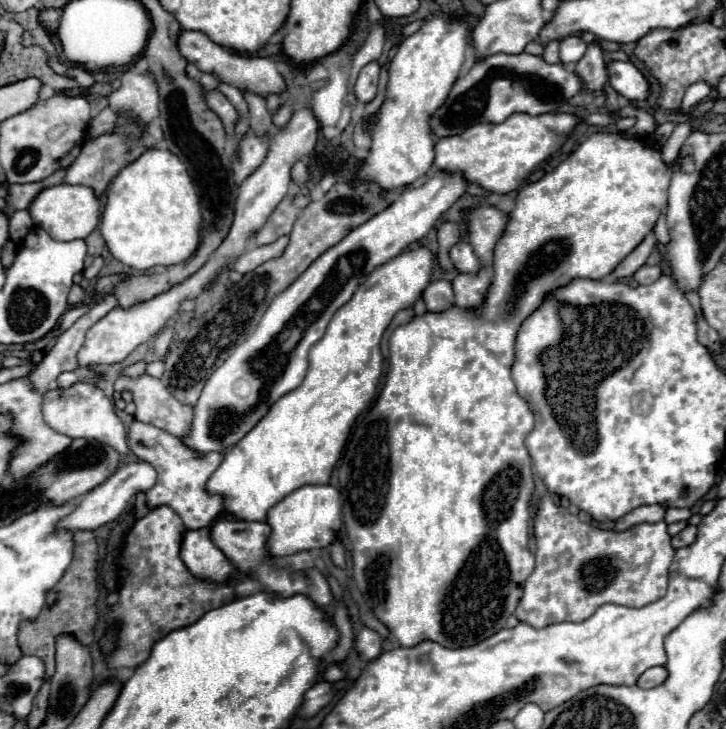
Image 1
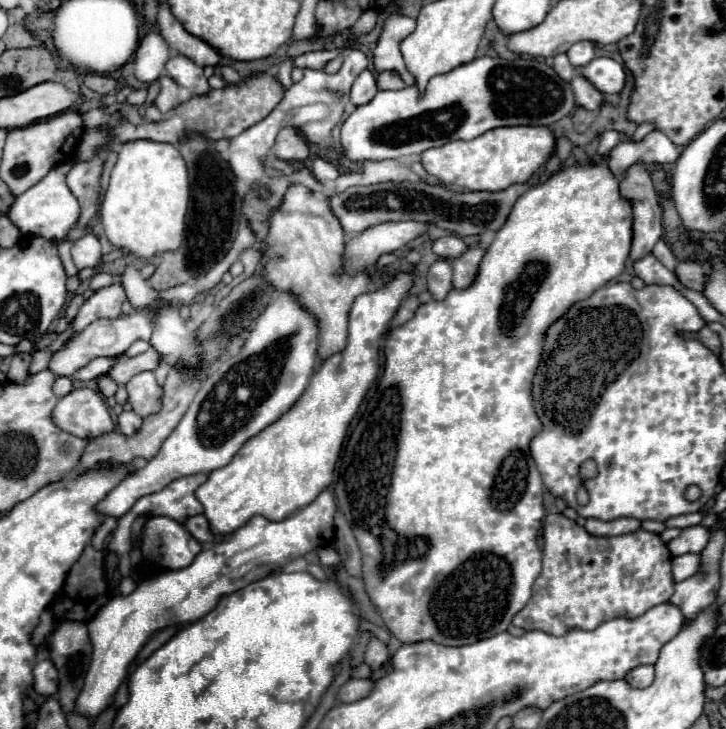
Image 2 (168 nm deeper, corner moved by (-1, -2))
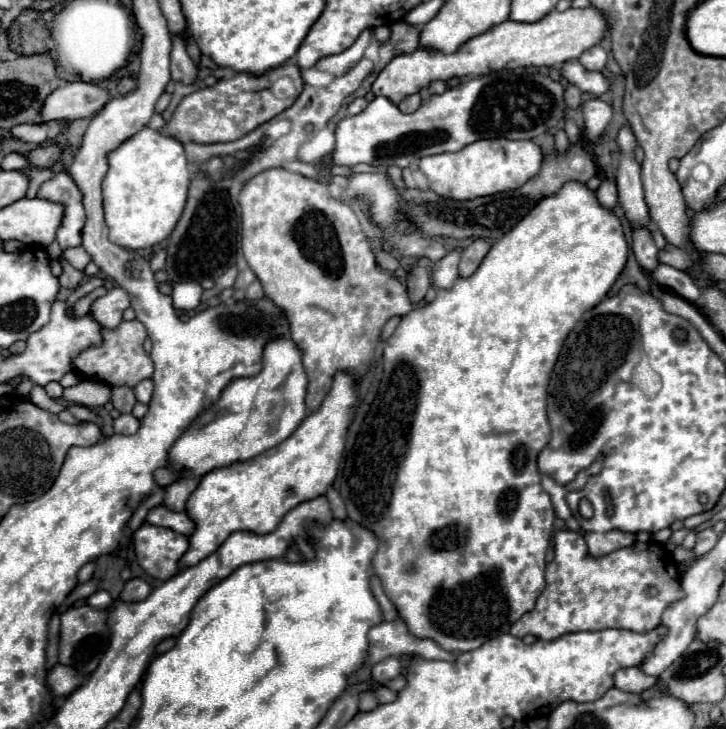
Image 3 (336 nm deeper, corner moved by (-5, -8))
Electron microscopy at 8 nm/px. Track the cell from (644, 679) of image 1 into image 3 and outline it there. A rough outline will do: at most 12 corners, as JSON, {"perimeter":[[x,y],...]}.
{"perimeter":[[621,668],[613,676],[613,686],[639,694],[651,688],[655,678],[643,676],[639,668]]}

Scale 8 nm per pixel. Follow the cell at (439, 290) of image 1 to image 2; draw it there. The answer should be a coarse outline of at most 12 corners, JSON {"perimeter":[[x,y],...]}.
{"perimeter":[[437,260],[427,272],[433,300],[453,288],[451,264]]}

